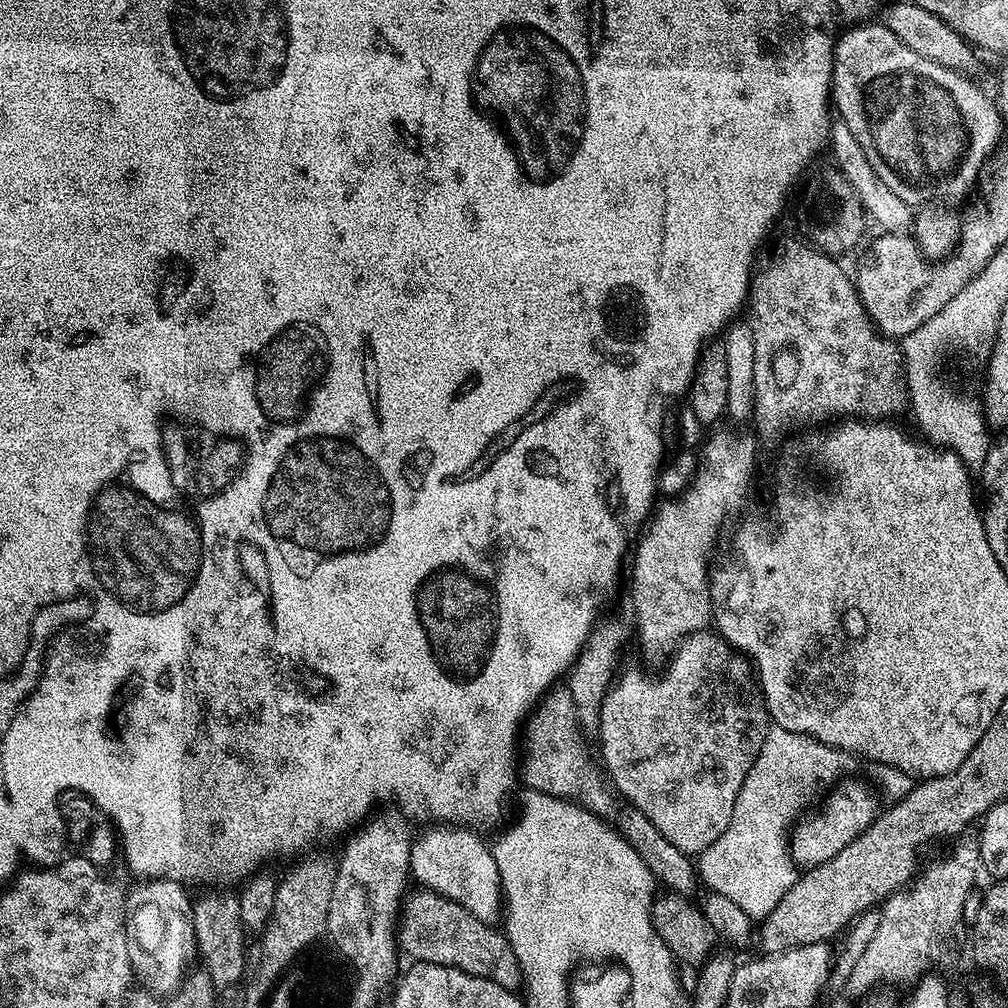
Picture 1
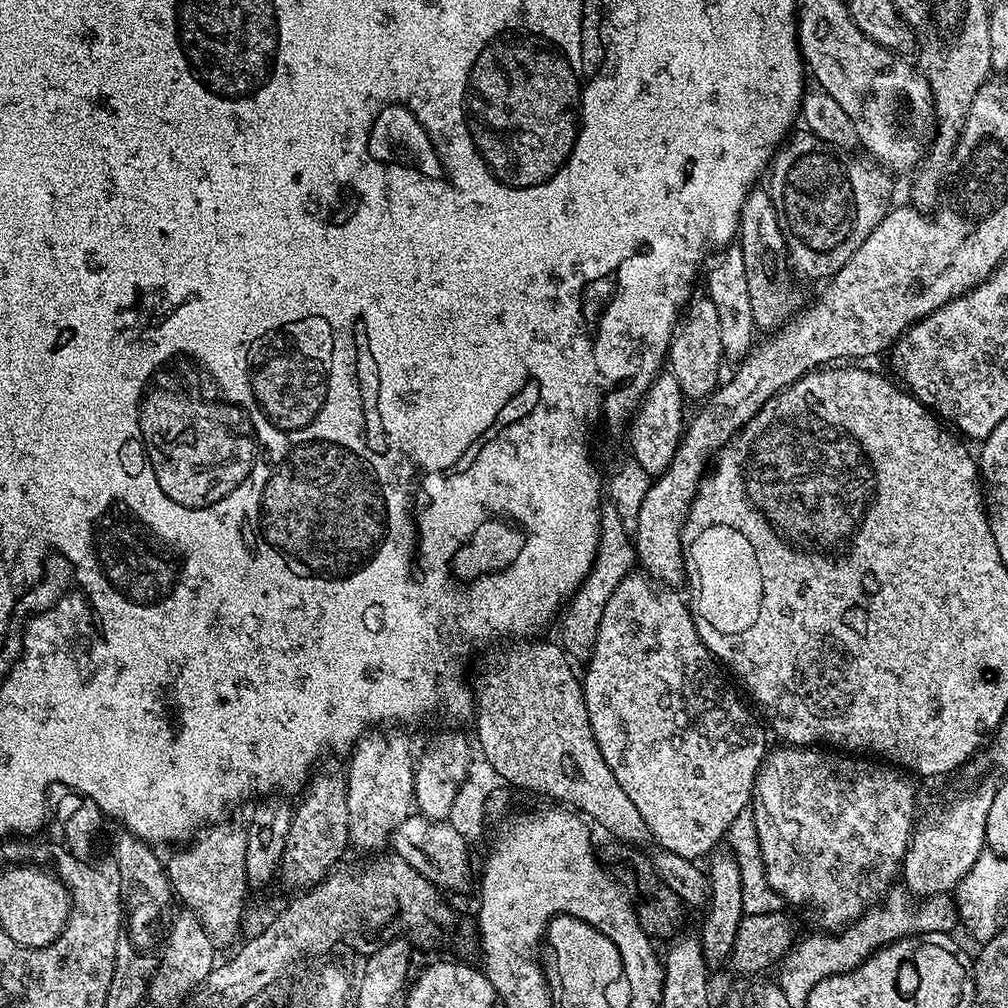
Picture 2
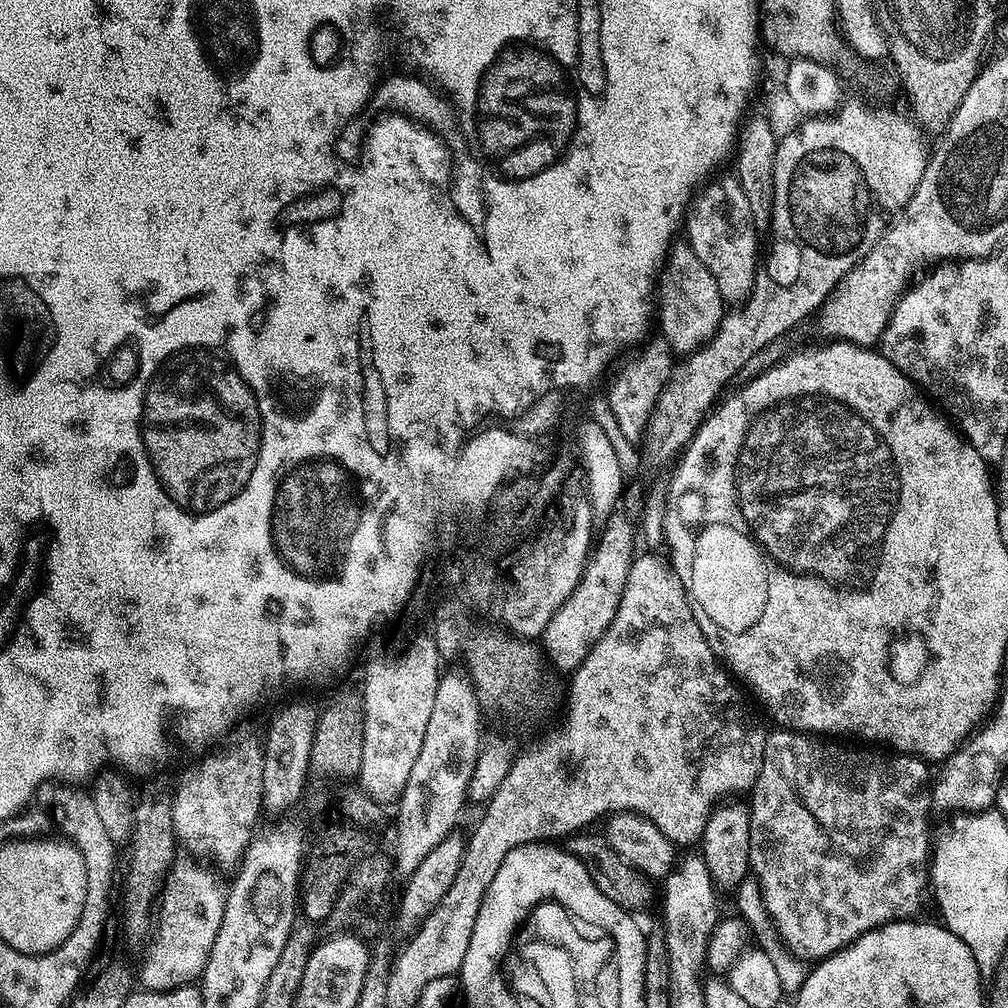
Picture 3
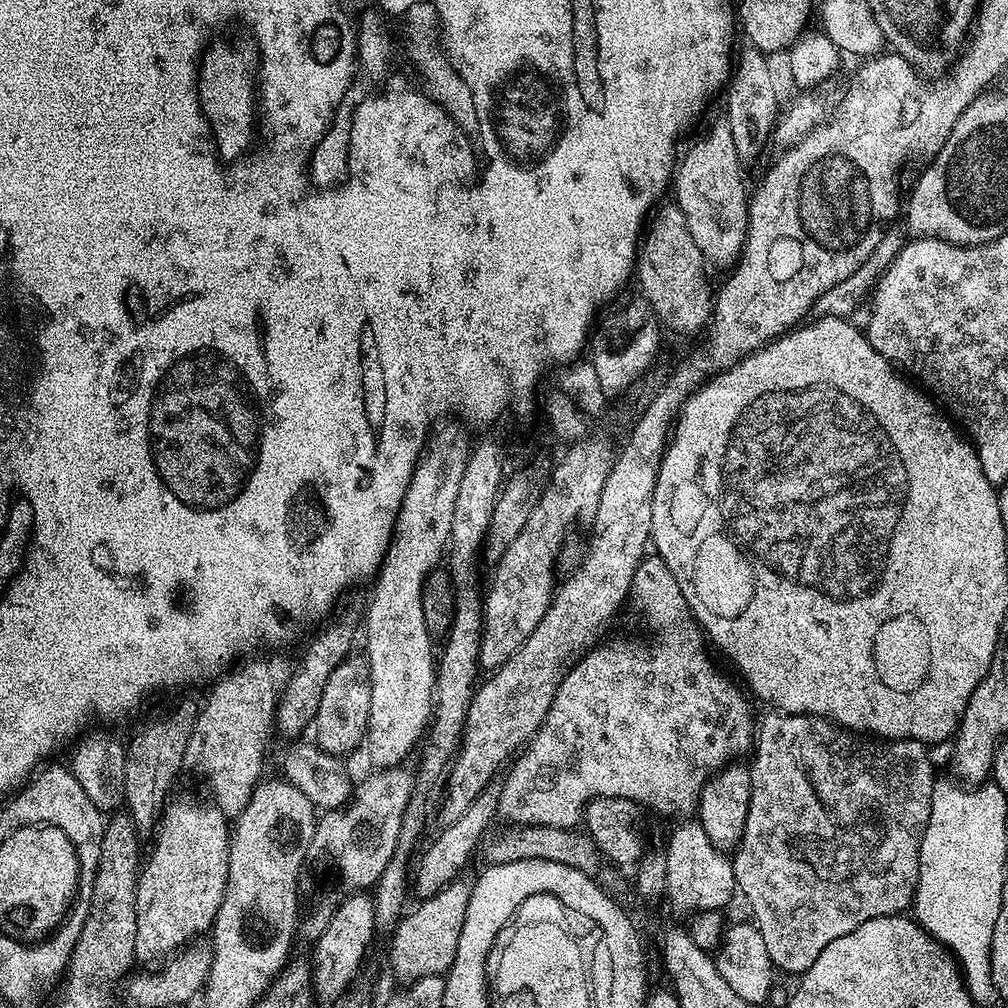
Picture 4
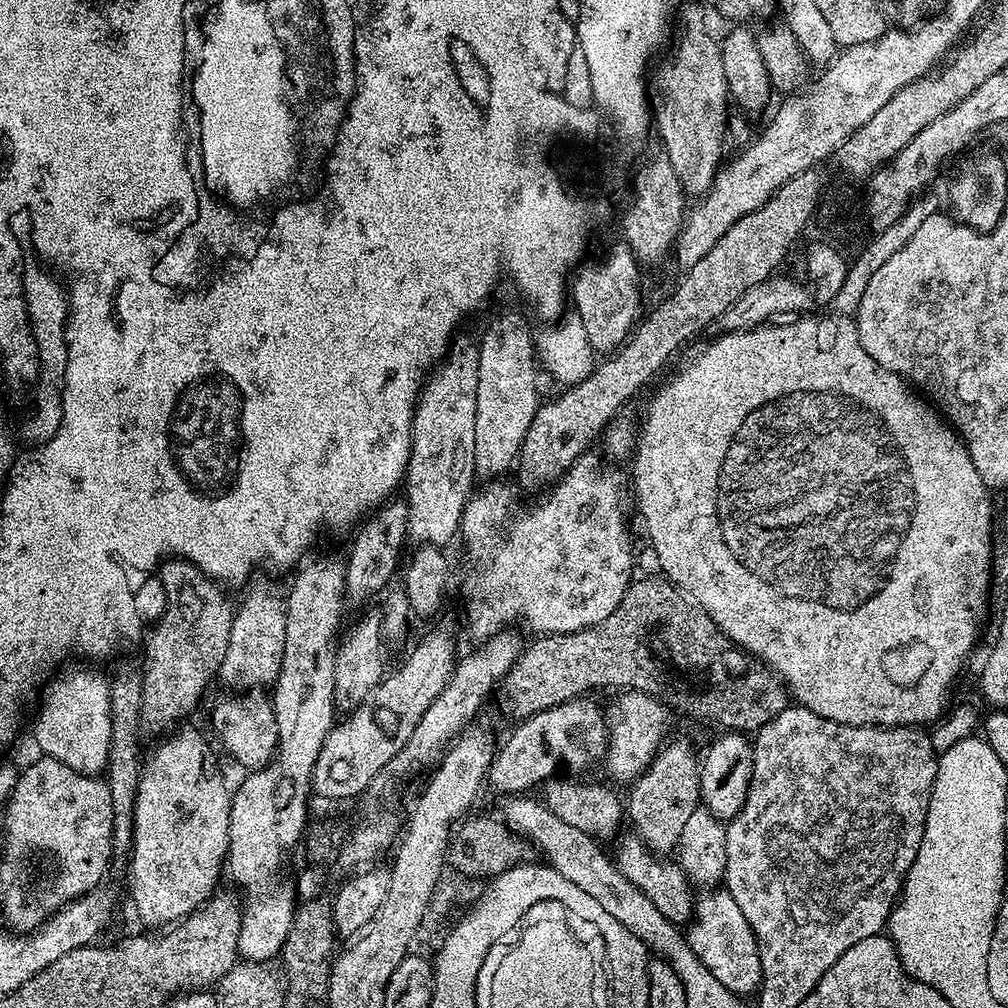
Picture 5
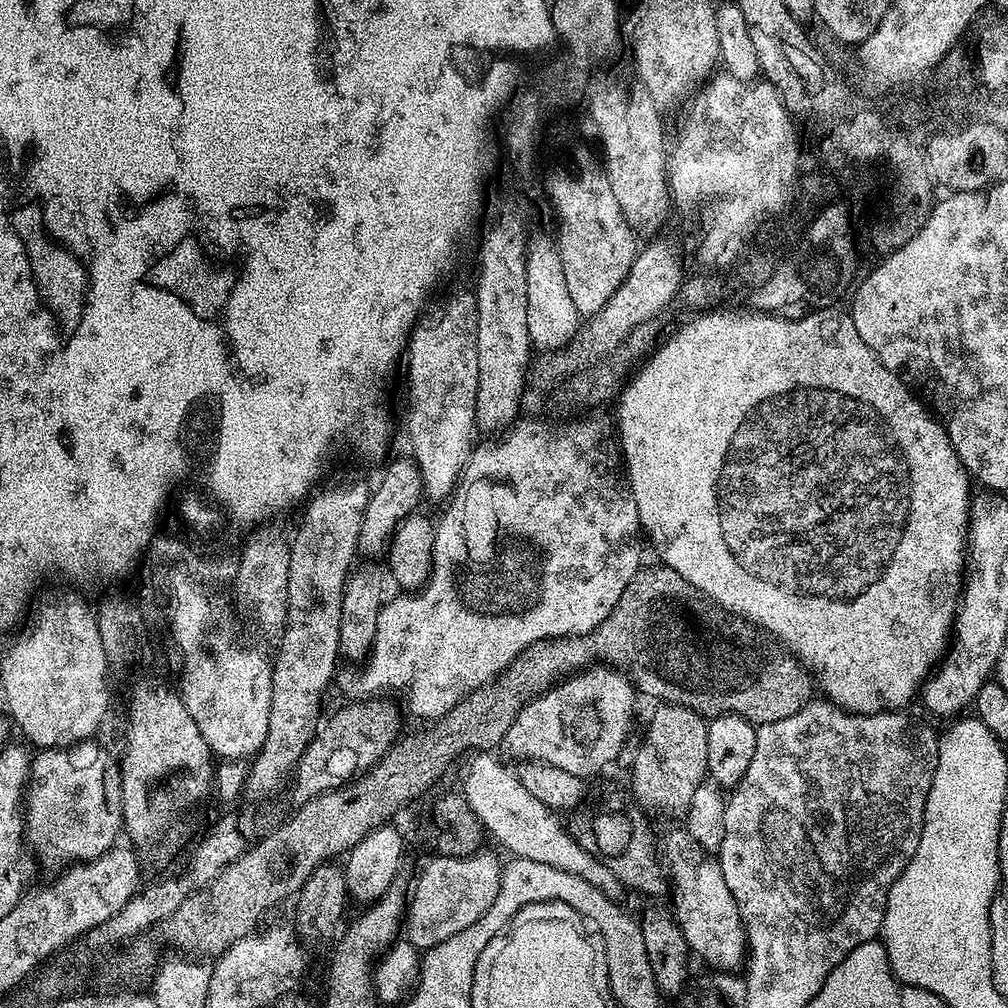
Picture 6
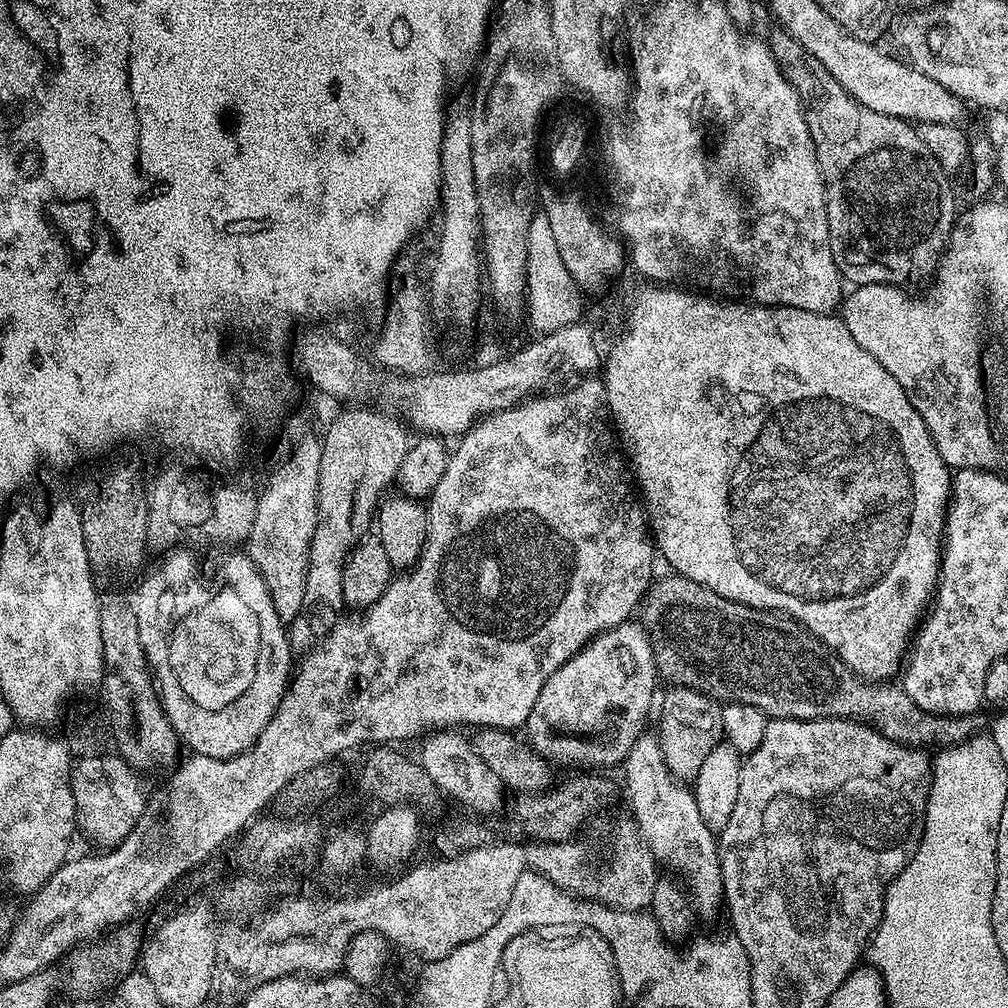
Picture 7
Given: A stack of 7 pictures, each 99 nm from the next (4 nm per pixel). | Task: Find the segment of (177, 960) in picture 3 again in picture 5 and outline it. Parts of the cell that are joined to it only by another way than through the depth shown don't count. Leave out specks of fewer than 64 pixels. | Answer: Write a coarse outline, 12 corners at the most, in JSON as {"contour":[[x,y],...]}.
{"contour":[[168,734],[140,770],[128,892],[149,929],[217,891],[232,792]]}

